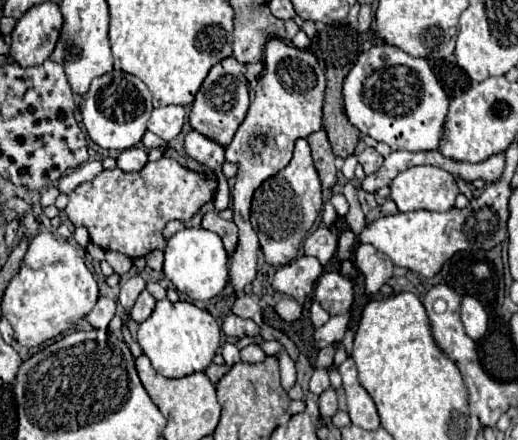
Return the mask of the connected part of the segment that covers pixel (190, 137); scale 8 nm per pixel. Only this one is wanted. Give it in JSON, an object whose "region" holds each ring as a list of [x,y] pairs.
{"region":[[[190,131],[186,135],[184,147],[186,147],[186,153],[192,159],[196,159],[204,167],[208,167],[216,175],[220,175],[220,169],[222,169],[222,163],[224,163],[224,153],[226,153],[226,149],[220,143],[208,139],[204,135],[200,135],[198,131]]]}

